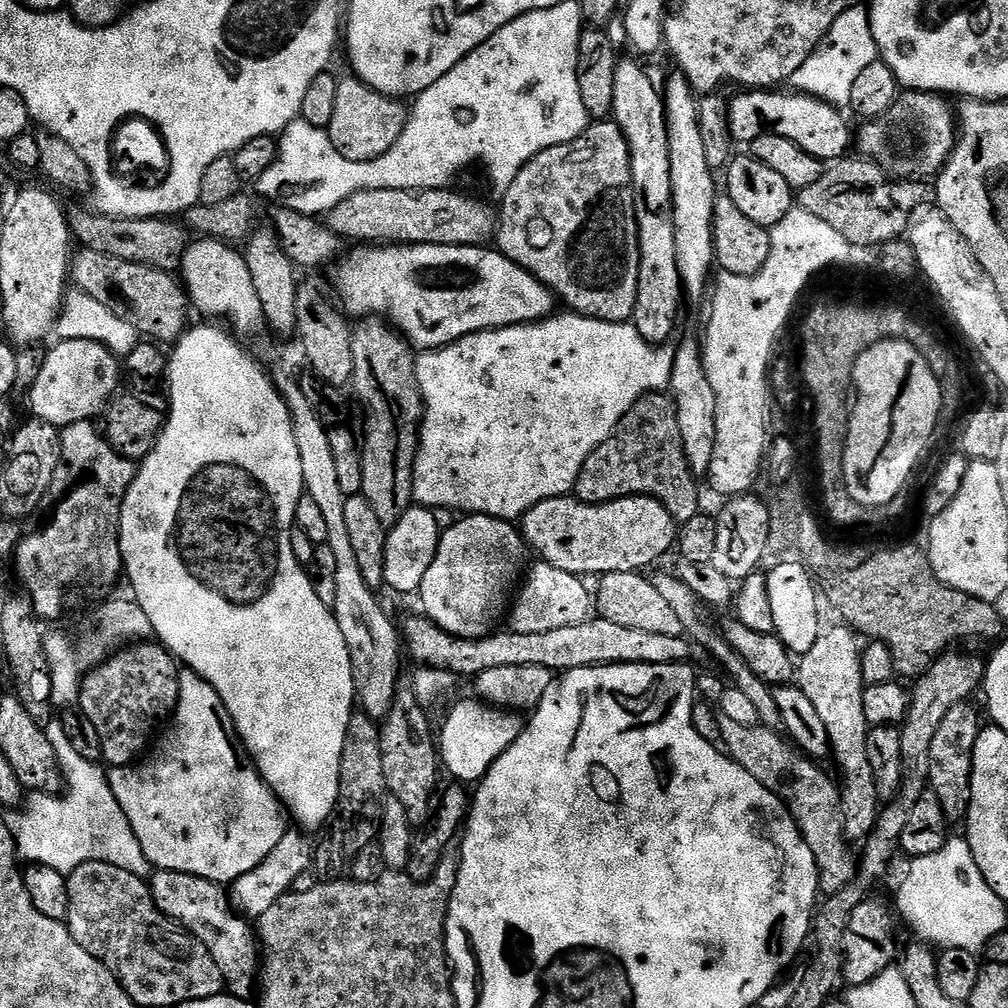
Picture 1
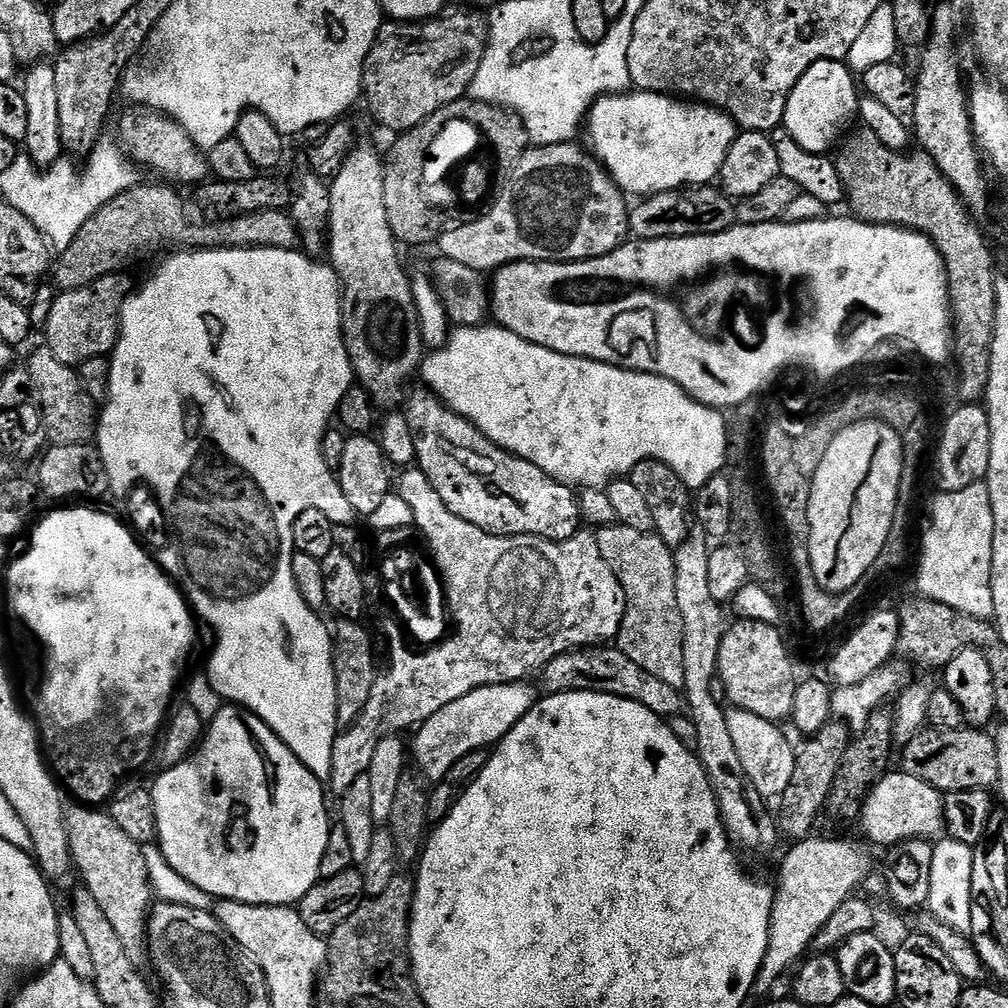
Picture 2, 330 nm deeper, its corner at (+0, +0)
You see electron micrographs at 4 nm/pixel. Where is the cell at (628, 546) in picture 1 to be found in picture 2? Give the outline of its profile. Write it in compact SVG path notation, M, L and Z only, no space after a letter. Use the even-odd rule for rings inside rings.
M431 390L413 391L406 400L406 415L416 450L415 463L419 471L430 478L430 486L438 490L438 498L458 518L478 526L495 536L540 536L543 540L568 540L581 531L580 501L567 484L559 484L550 474L538 470L513 452L499 448L486 434L482 434L466 418L454 414Z

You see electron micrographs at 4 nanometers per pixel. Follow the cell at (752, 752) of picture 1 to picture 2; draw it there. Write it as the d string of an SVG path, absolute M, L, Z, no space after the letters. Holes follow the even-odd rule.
M585 646L579 650L563 652L562 655L555 656L539 673L539 676L541 684L539 687L541 689L544 687L543 691L548 694L554 692L605 692L611 696L626 698L630 702L638 702L638 706L646 706L646 710L650 710L661 718L679 716L686 708L681 689L654 678L654 674L642 670L642 666L630 662L630 658L626 658L626 654L622 654L619 647L616 646Z

